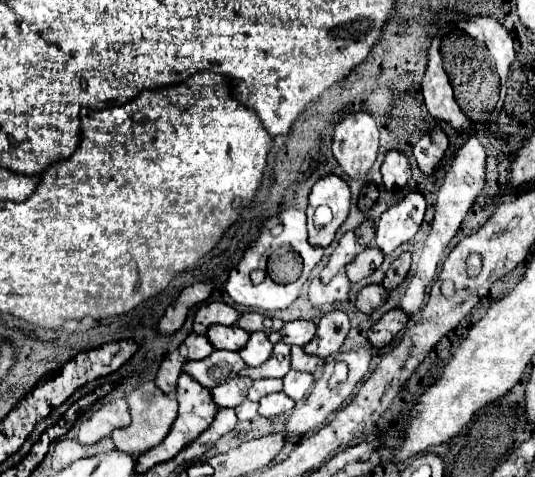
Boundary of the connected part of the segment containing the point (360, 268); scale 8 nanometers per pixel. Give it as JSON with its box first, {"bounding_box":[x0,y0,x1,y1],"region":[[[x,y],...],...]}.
{"bounding_box":[346,247,382,283],"region":[[[366,247],[358,259],[354,259],[352,263],[348,263],[346,267],[346,275],[352,283],[360,281],[362,277],[368,277],[372,271],[376,271],[380,265],[382,265],[382,251],[376,251],[376,247]]]}

